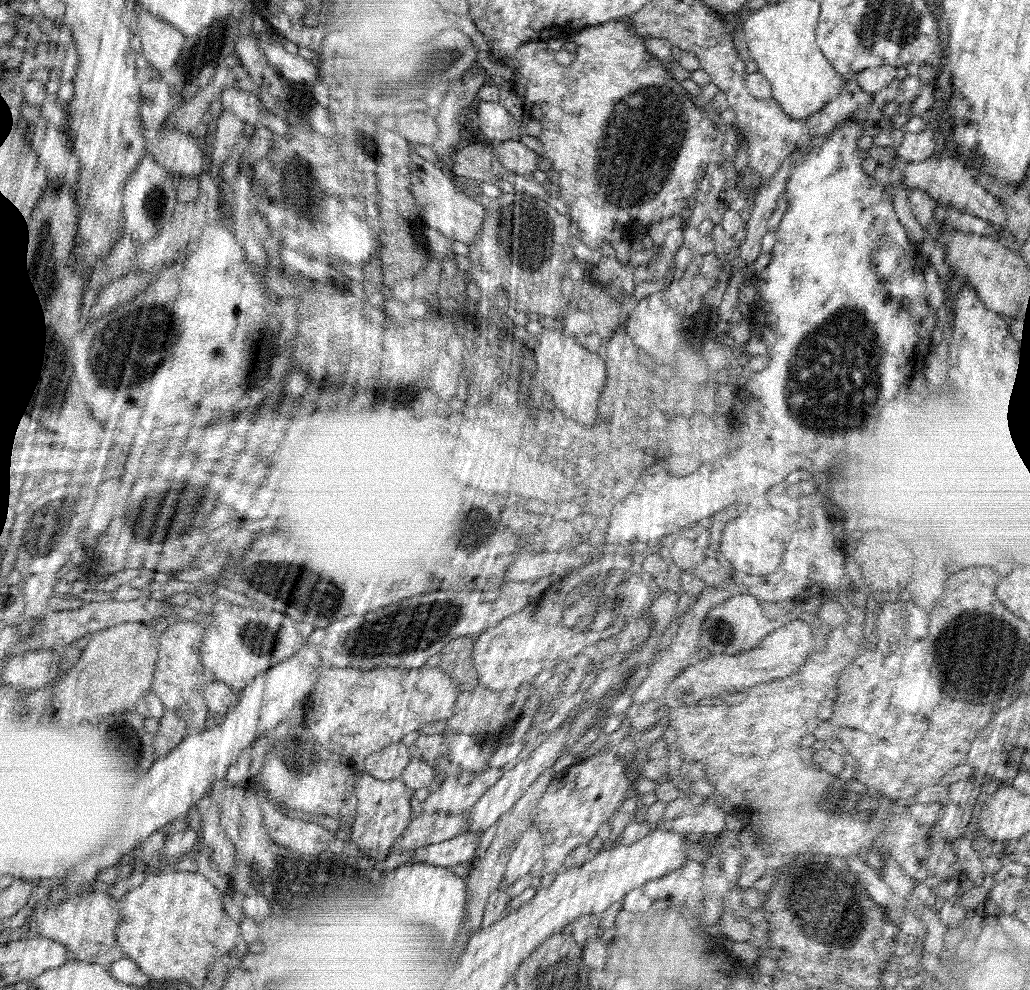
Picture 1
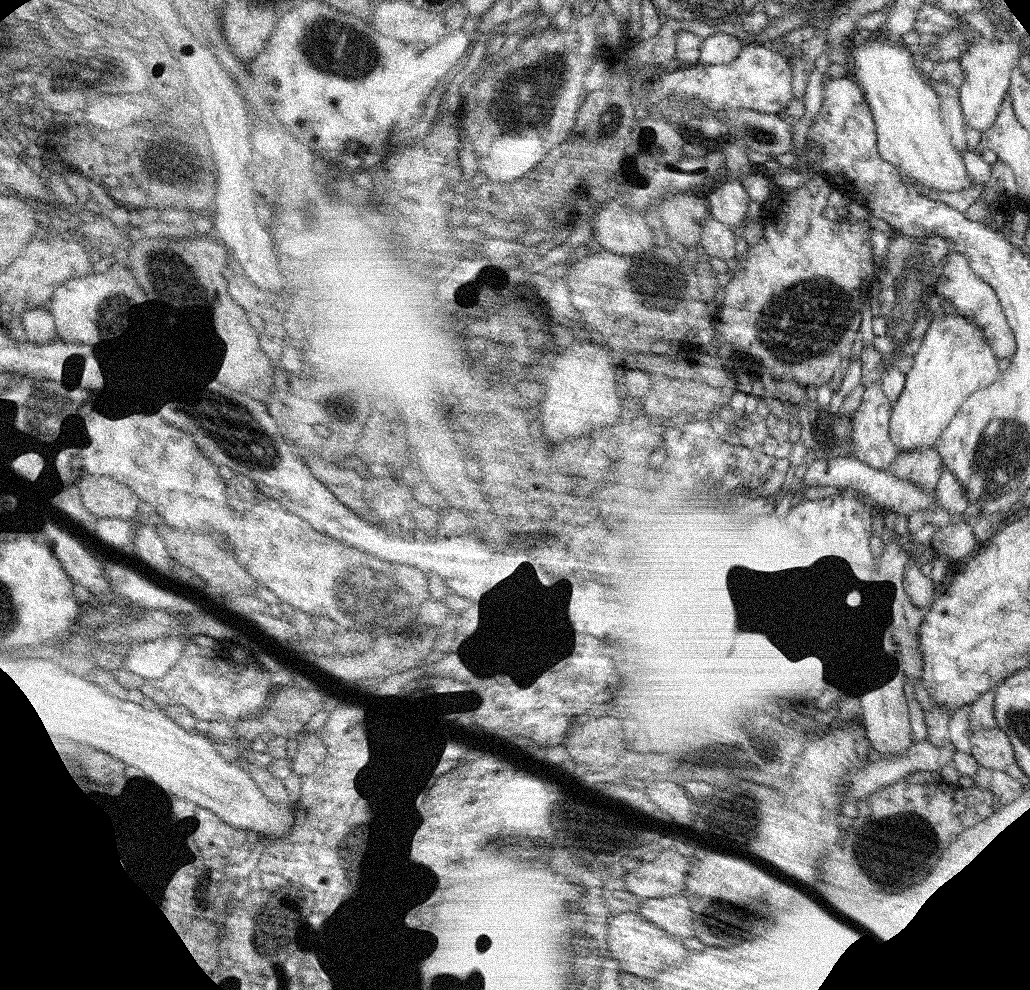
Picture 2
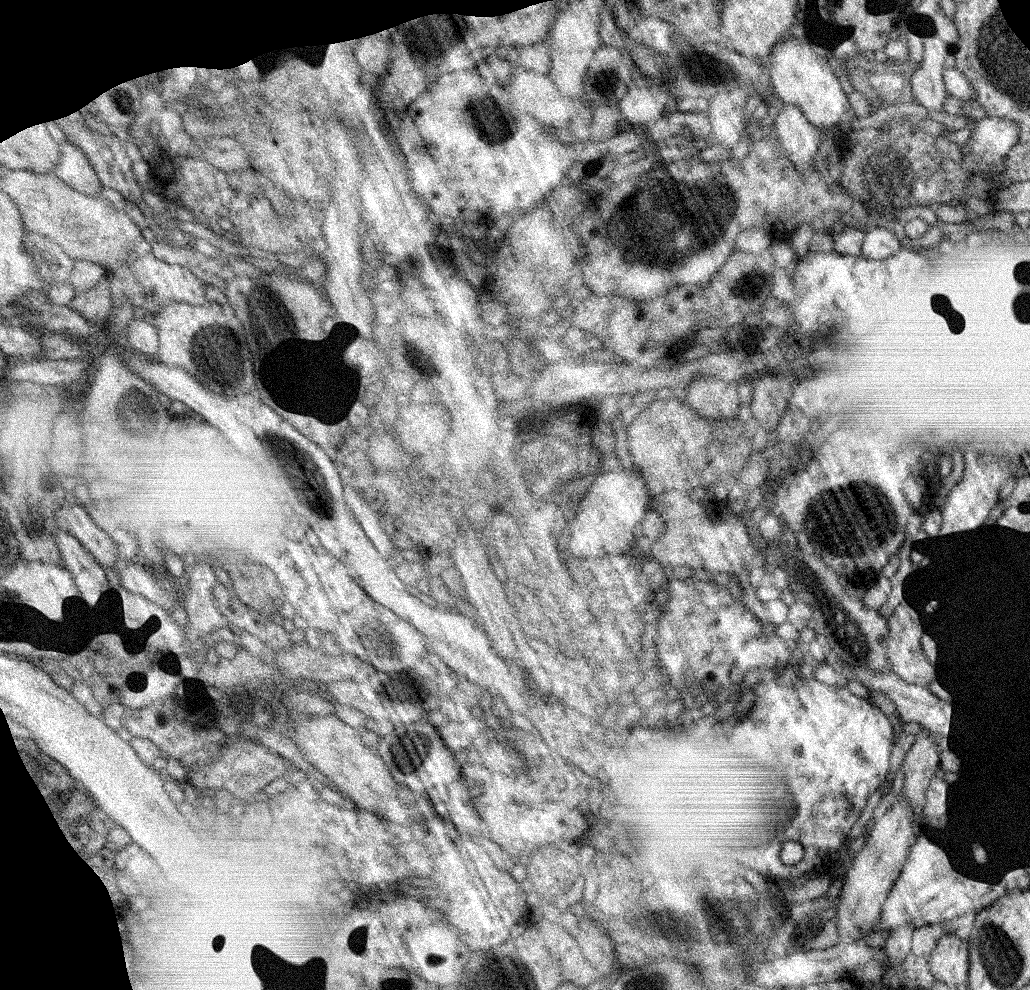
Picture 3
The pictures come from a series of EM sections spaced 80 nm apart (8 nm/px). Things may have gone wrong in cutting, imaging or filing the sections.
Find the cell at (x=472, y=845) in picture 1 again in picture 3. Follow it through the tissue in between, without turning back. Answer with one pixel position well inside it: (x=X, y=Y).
(x=89, y=577)

